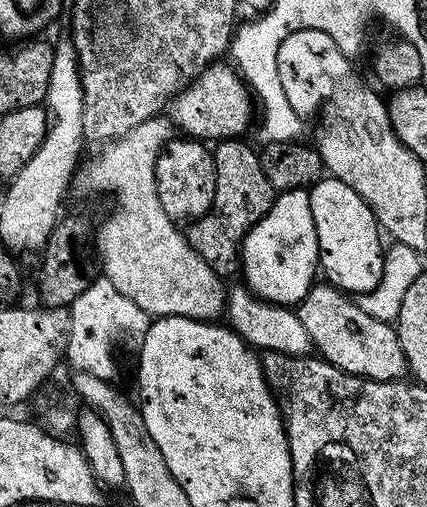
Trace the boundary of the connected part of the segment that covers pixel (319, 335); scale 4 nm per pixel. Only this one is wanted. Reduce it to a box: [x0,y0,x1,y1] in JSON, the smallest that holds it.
[296,284,407,382]

